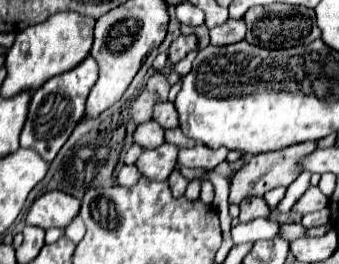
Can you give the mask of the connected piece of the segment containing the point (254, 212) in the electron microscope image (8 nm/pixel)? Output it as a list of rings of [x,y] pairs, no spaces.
[[[247,197],[247,199],[241,201],[239,221],[241,223],[247,223],[247,221],[253,221],[257,217],[269,217],[269,213],[271,213],[271,209],[263,201],[263,197]]]

